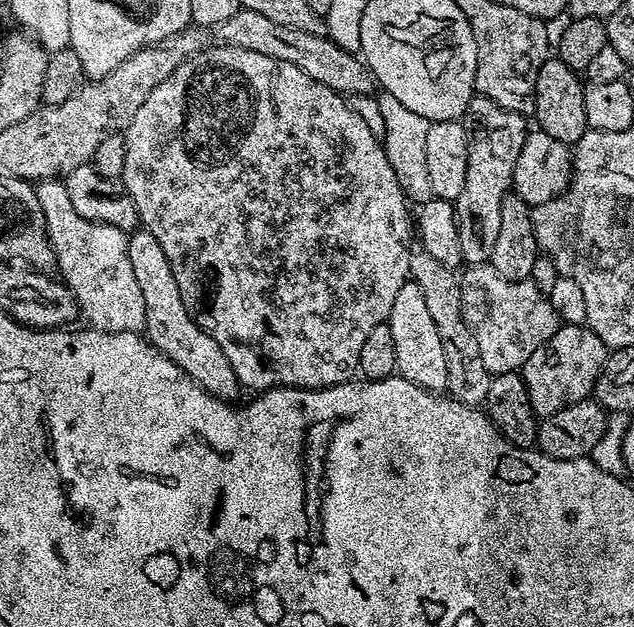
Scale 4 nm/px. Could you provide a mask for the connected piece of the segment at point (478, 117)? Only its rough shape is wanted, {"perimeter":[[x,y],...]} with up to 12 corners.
{"perimeter":[[470,100],[466,184],[454,203],[464,262],[483,266],[530,122]]}

